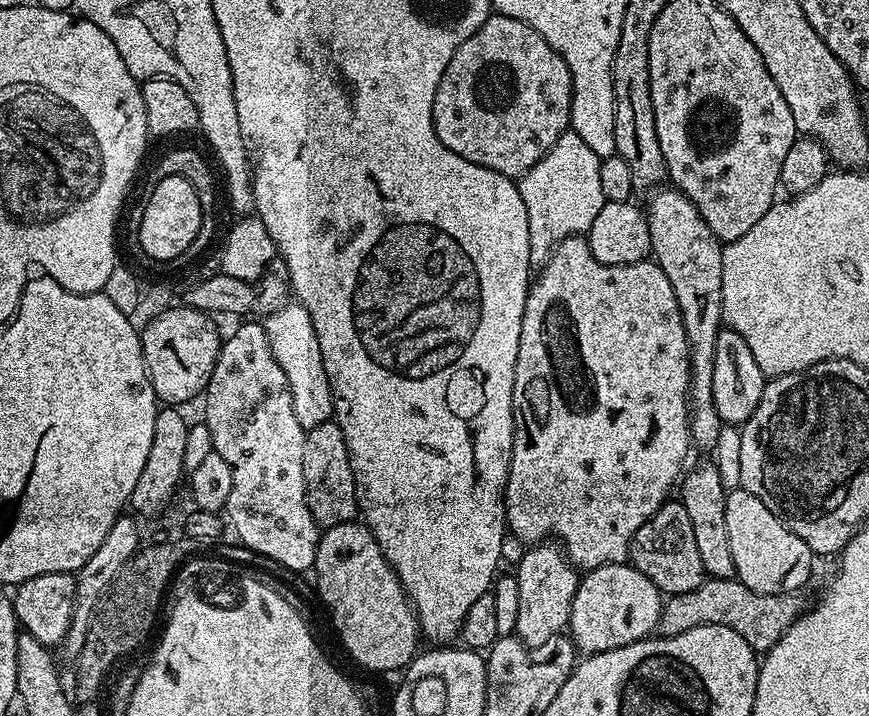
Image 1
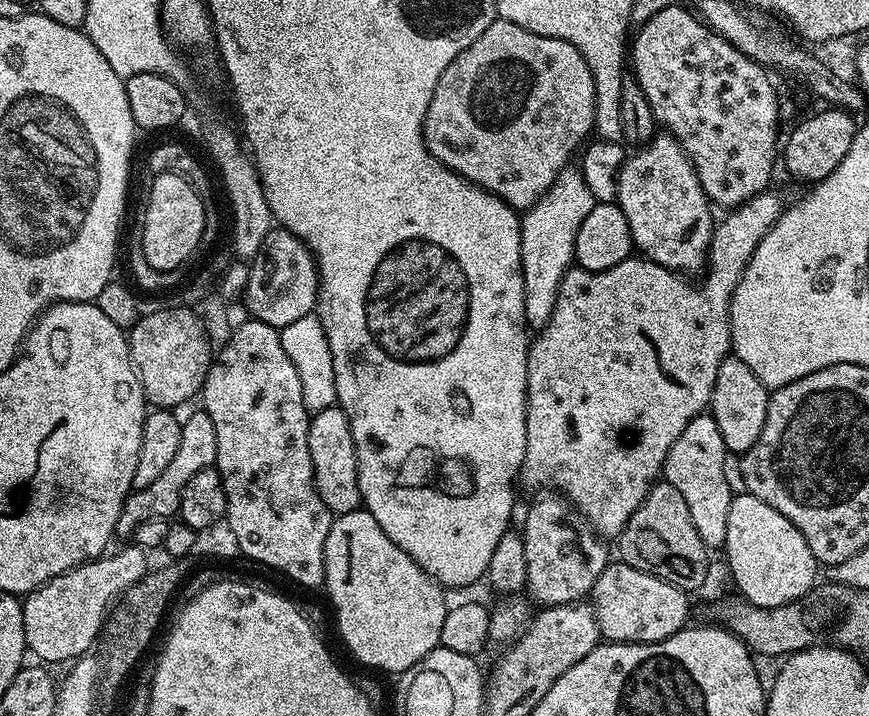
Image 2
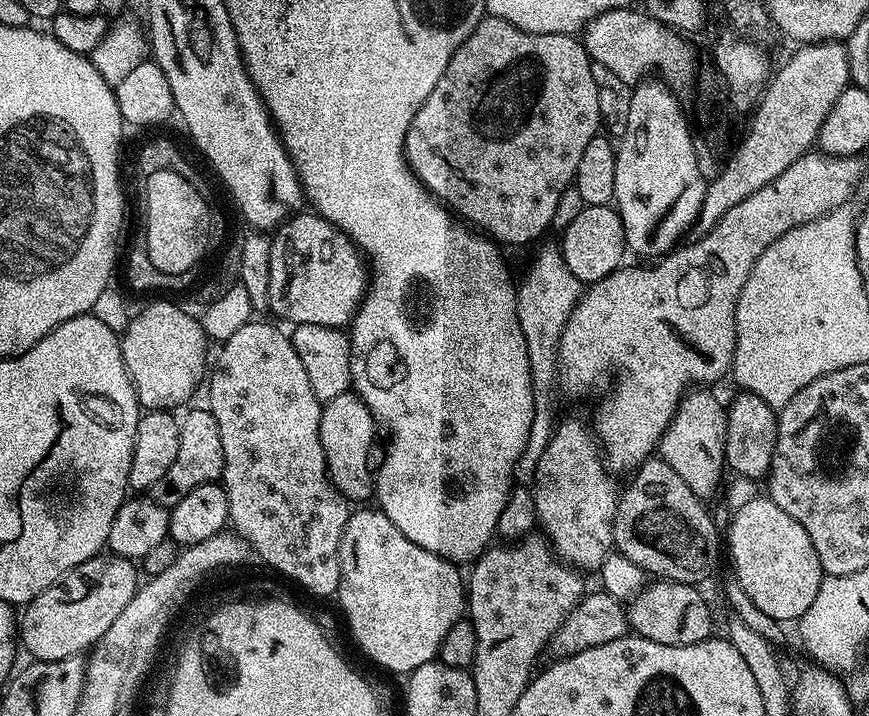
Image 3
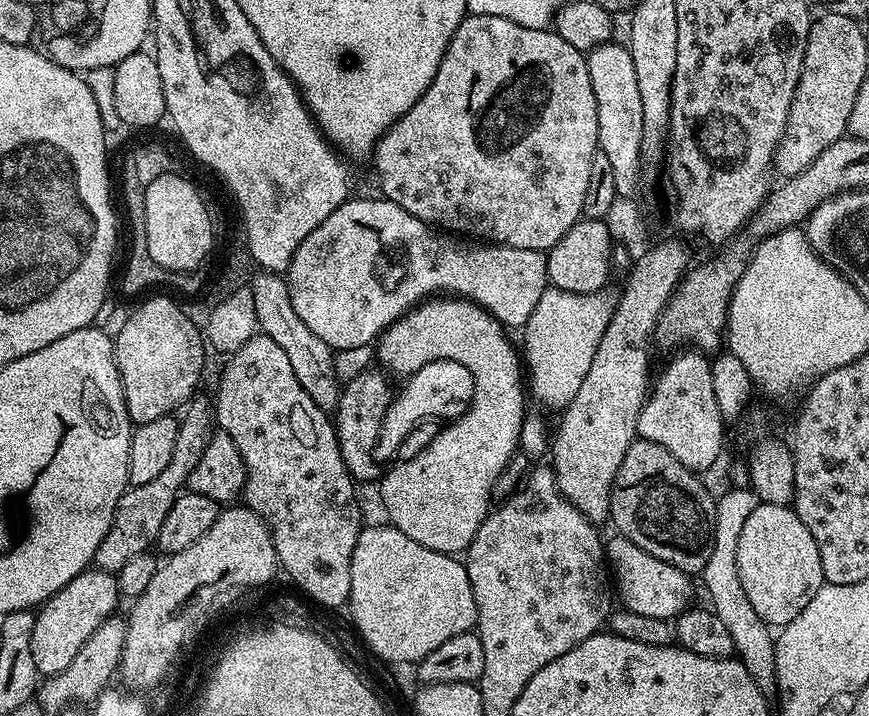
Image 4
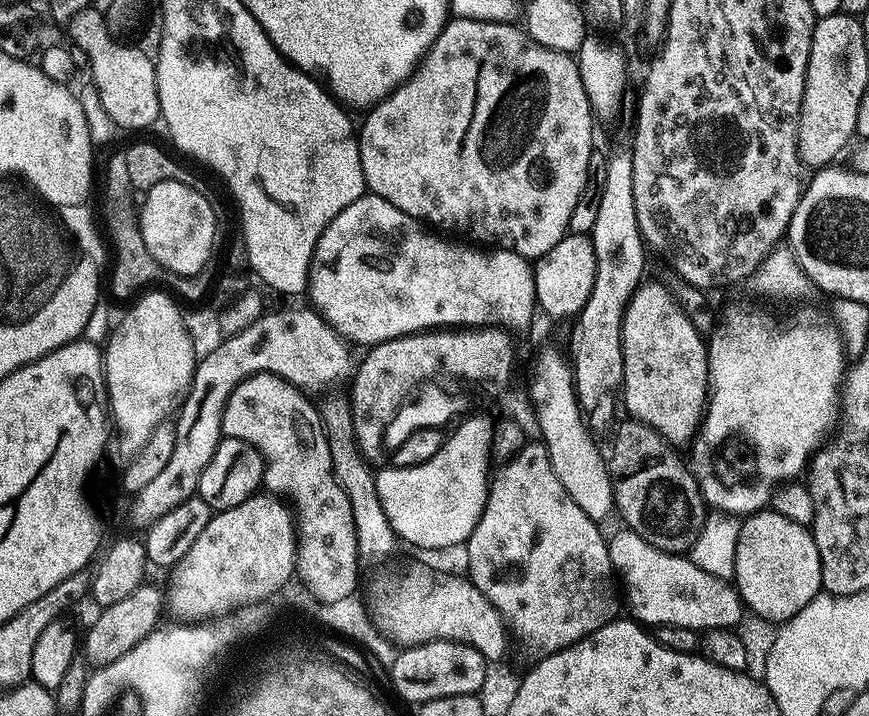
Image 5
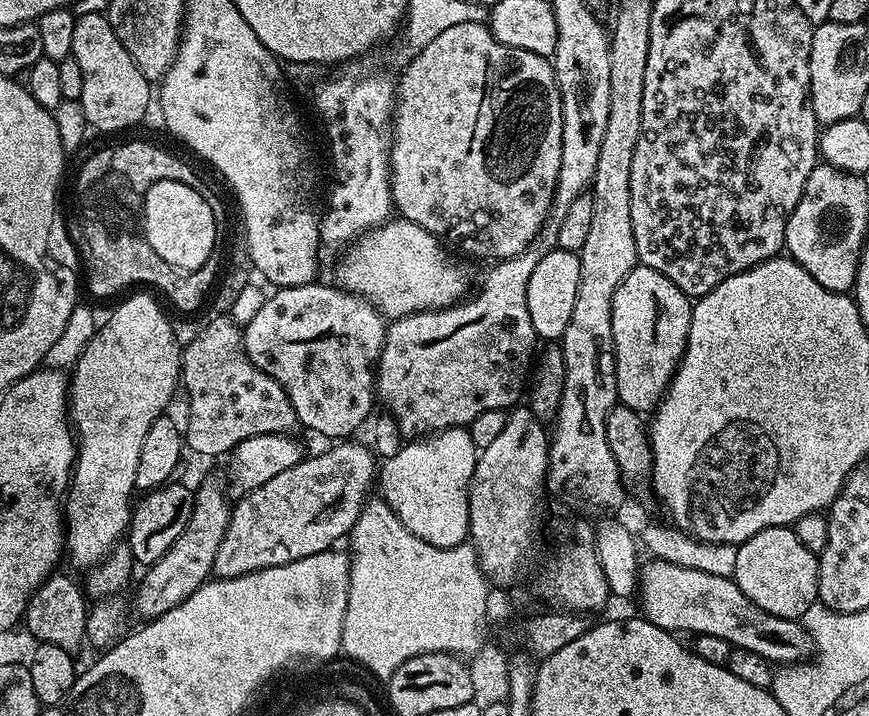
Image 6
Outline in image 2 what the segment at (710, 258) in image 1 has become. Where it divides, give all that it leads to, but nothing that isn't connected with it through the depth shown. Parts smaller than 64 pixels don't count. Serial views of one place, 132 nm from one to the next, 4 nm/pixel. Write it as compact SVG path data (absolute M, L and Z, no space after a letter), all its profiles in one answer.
M657 134L647 144L637 147L636 152L627 157L620 168L620 181L615 203L620 205L622 214L626 214L626 222L630 226L632 243L640 248L647 259L671 272L689 274L688 272L705 271L708 263L708 249L712 246L712 220L713 205L708 195L702 190L702 182L698 182L696 167L682 150L679 140L667 134Z

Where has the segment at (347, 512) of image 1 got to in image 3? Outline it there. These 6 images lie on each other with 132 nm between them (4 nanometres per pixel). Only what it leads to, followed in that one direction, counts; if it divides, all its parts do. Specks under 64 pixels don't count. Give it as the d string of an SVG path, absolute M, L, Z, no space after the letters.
M349 390L338 398L323 401L320 410L320 441L332 485L349 502L368 502L374 496L374 472L368 469L368 455L372 452L372 439L376 436L378 421L364 401Z

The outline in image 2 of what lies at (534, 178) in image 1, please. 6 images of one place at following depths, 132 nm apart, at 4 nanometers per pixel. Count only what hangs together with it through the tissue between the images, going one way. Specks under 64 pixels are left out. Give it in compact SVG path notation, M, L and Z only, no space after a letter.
M569 166L561 170L539 202L523 213L520 222L520 269L524 283L524 323L529 329L543 328L550 318L562 278L574 264L578 230L596 203L579 167Z

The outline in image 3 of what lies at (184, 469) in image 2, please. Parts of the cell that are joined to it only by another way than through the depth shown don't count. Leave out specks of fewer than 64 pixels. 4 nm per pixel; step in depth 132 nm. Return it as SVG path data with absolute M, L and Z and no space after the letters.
M189 407L185 416L179 417L180 433L178 434L178 455L170 465L170 470L154 482L150 489L150 498L154 503L171 510L194 486L217 483L224 474L224 455L222 454L222 434L218 434L218 422L214 422L214 414L207 407Z

